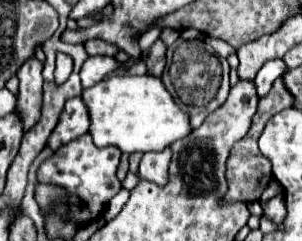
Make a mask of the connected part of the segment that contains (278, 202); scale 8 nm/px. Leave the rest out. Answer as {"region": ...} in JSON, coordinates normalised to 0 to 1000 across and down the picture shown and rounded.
{"region":[[[907,813],[868,846],[868,880],[881,905],[894,905],[907,929],[940,929],[934,913],[947,913],[947,846],[940,846],[940,813]]]}

